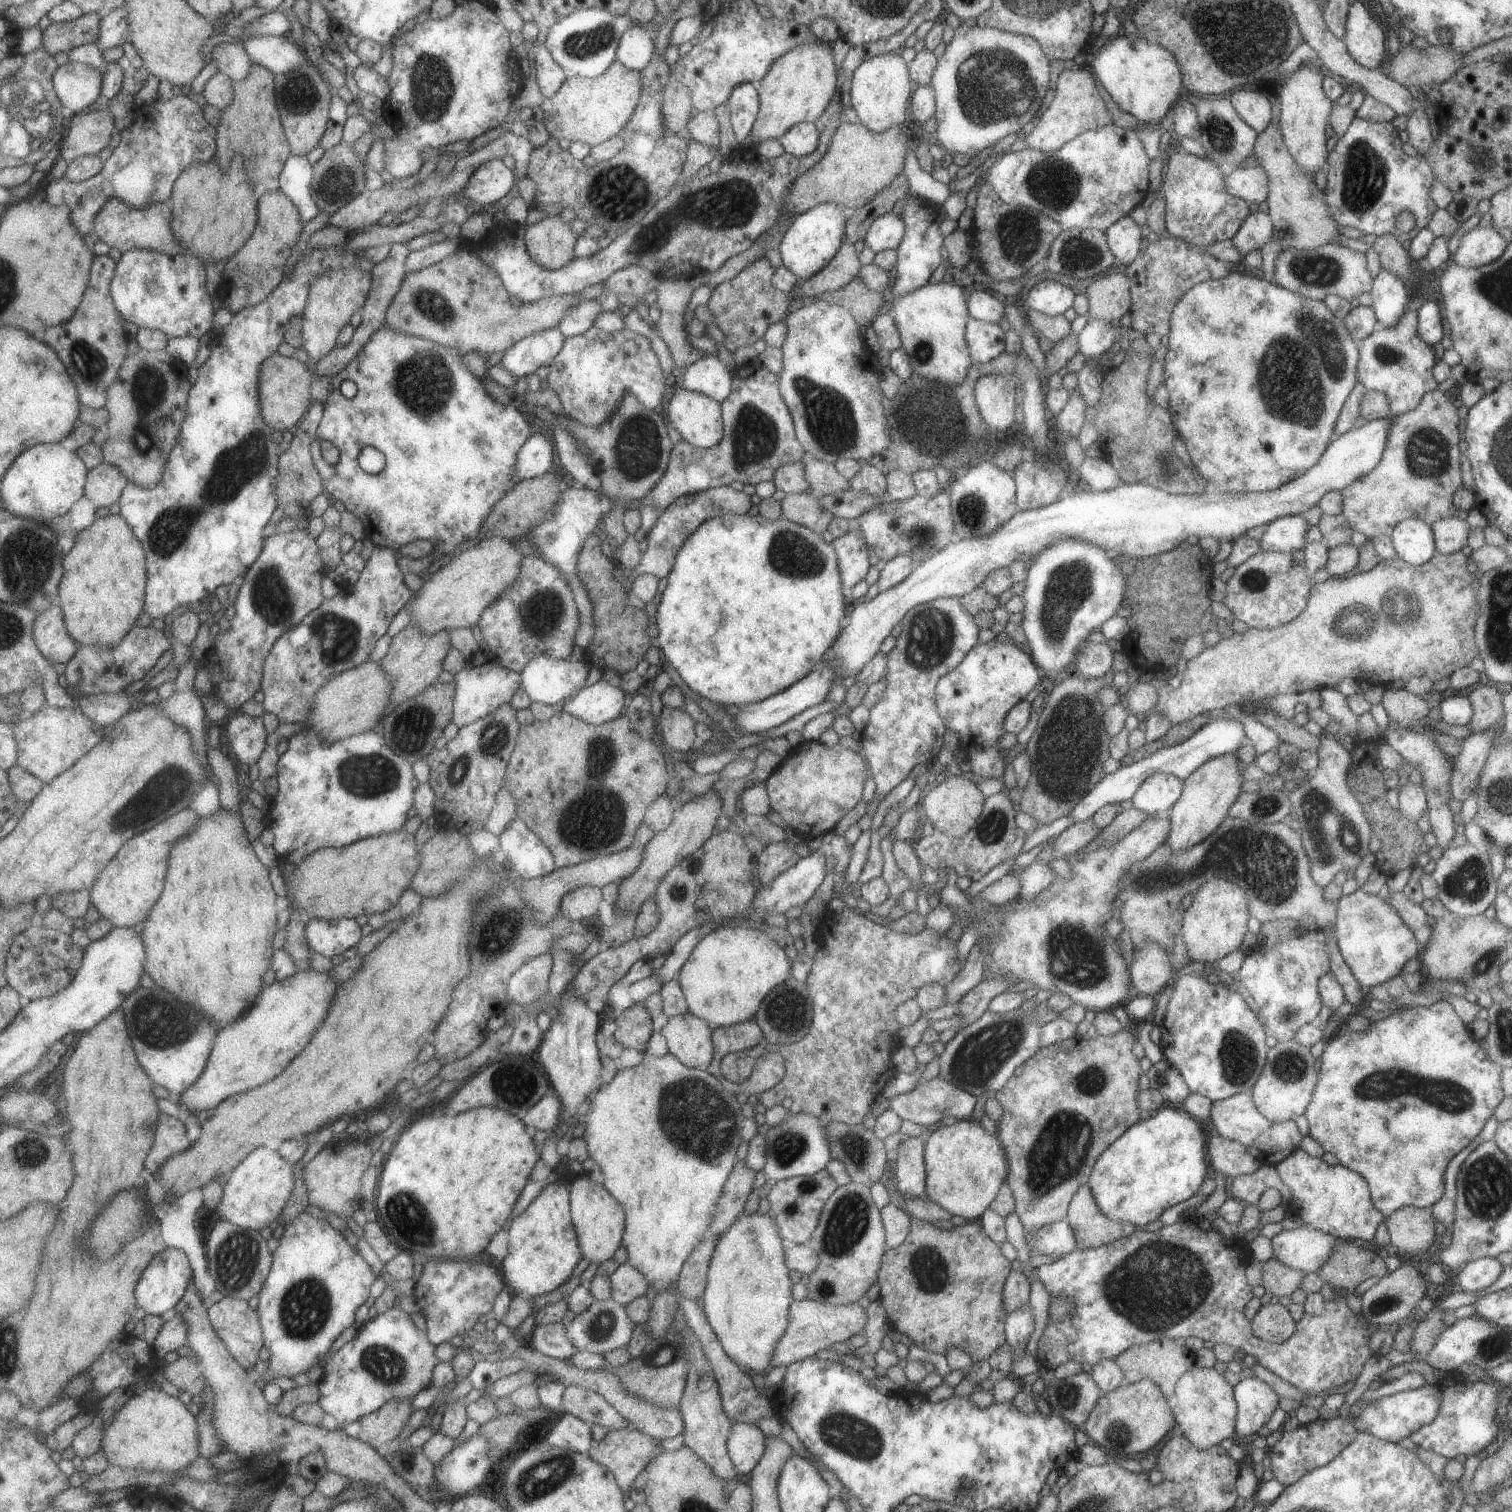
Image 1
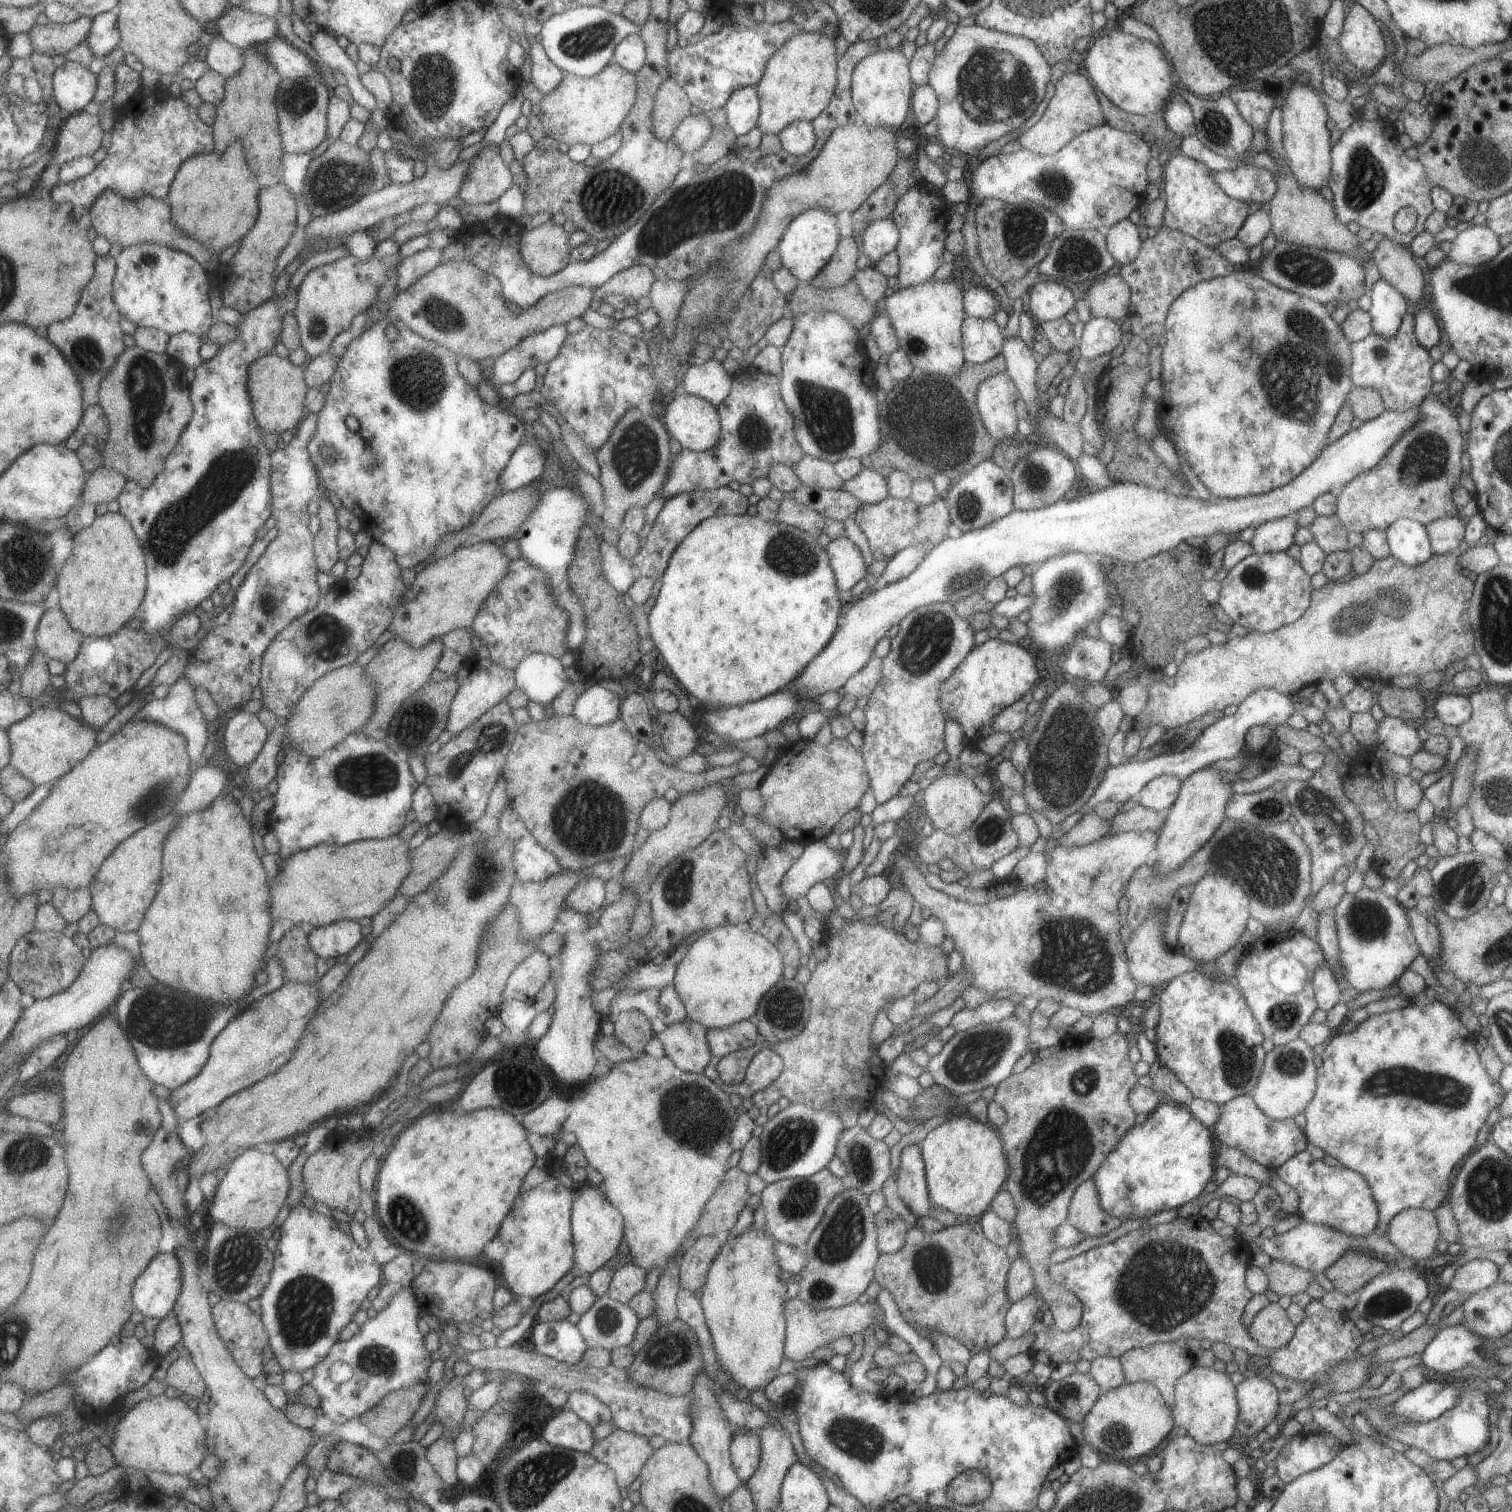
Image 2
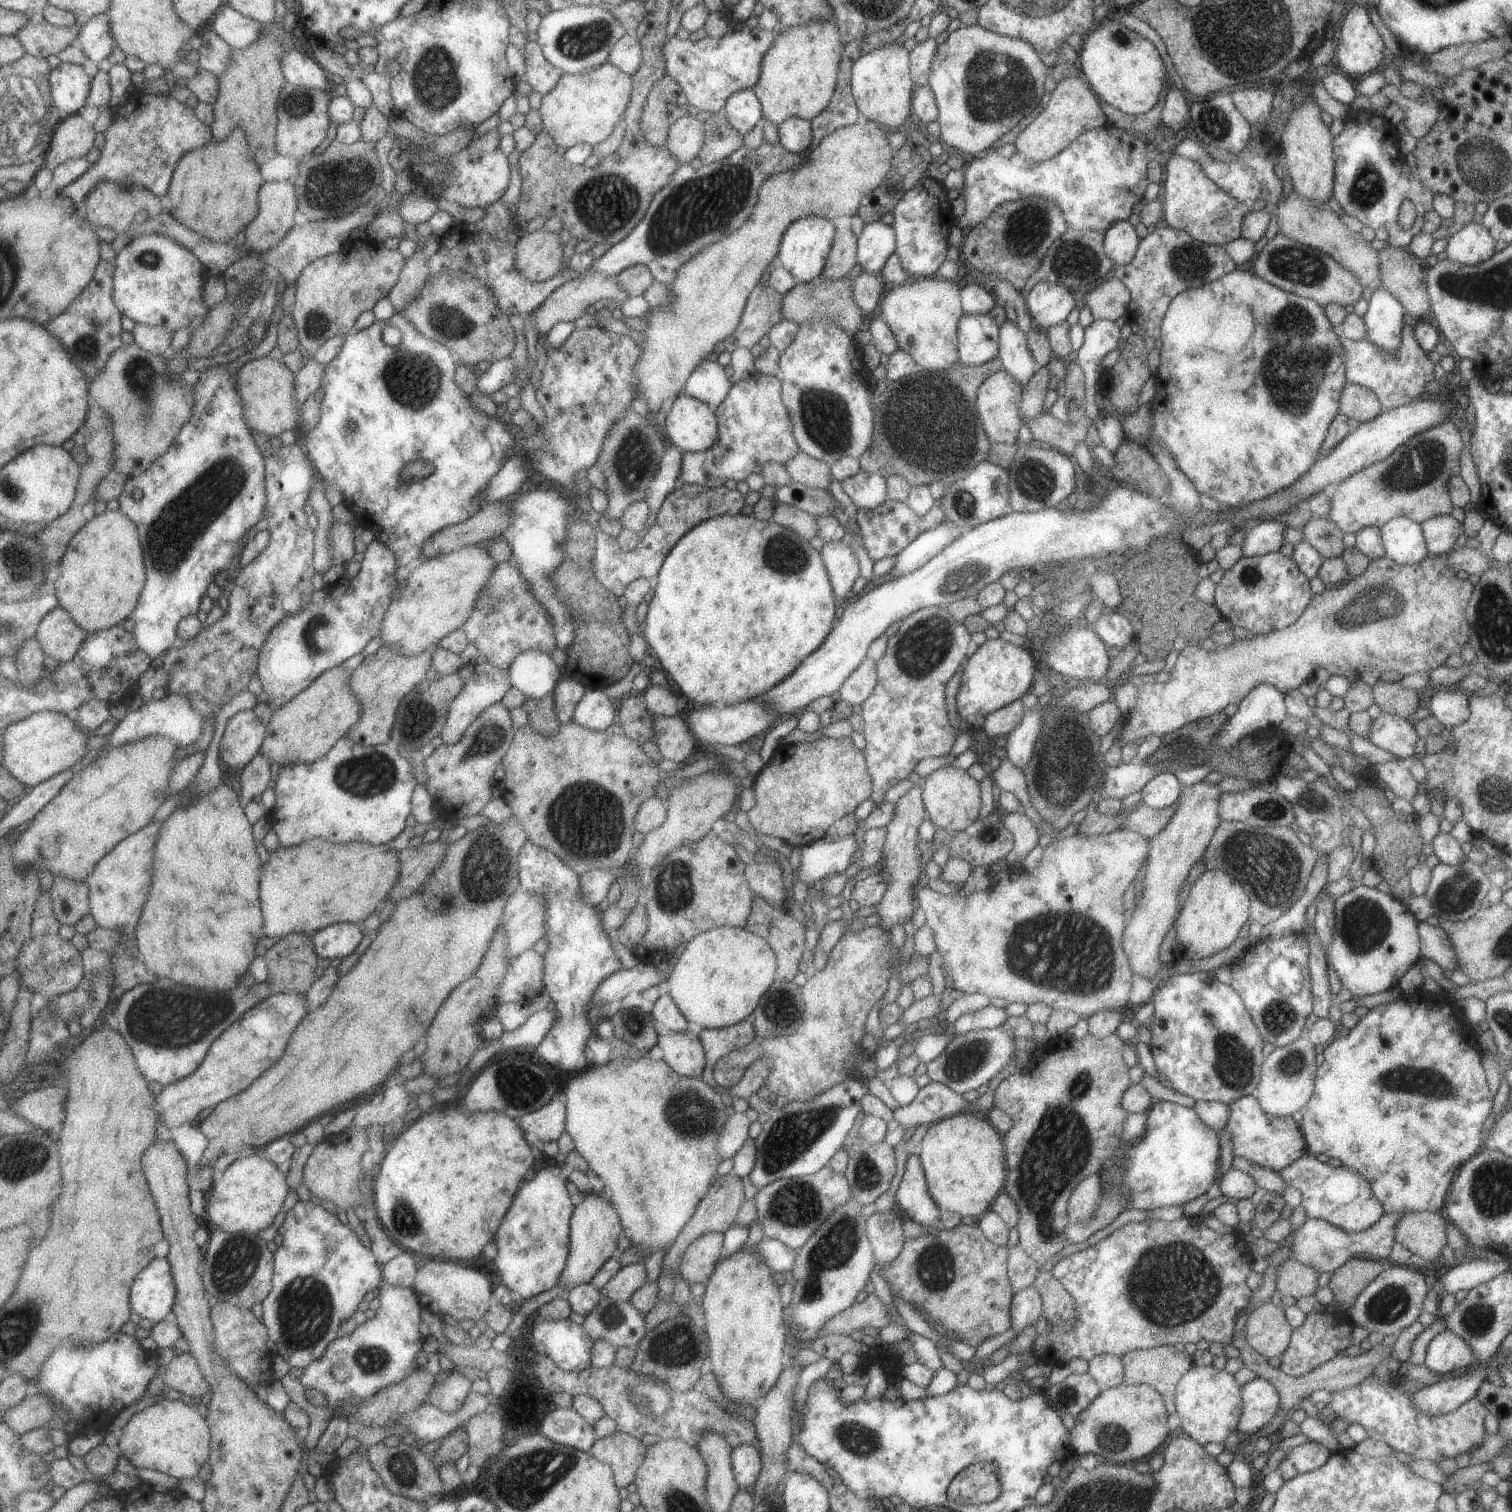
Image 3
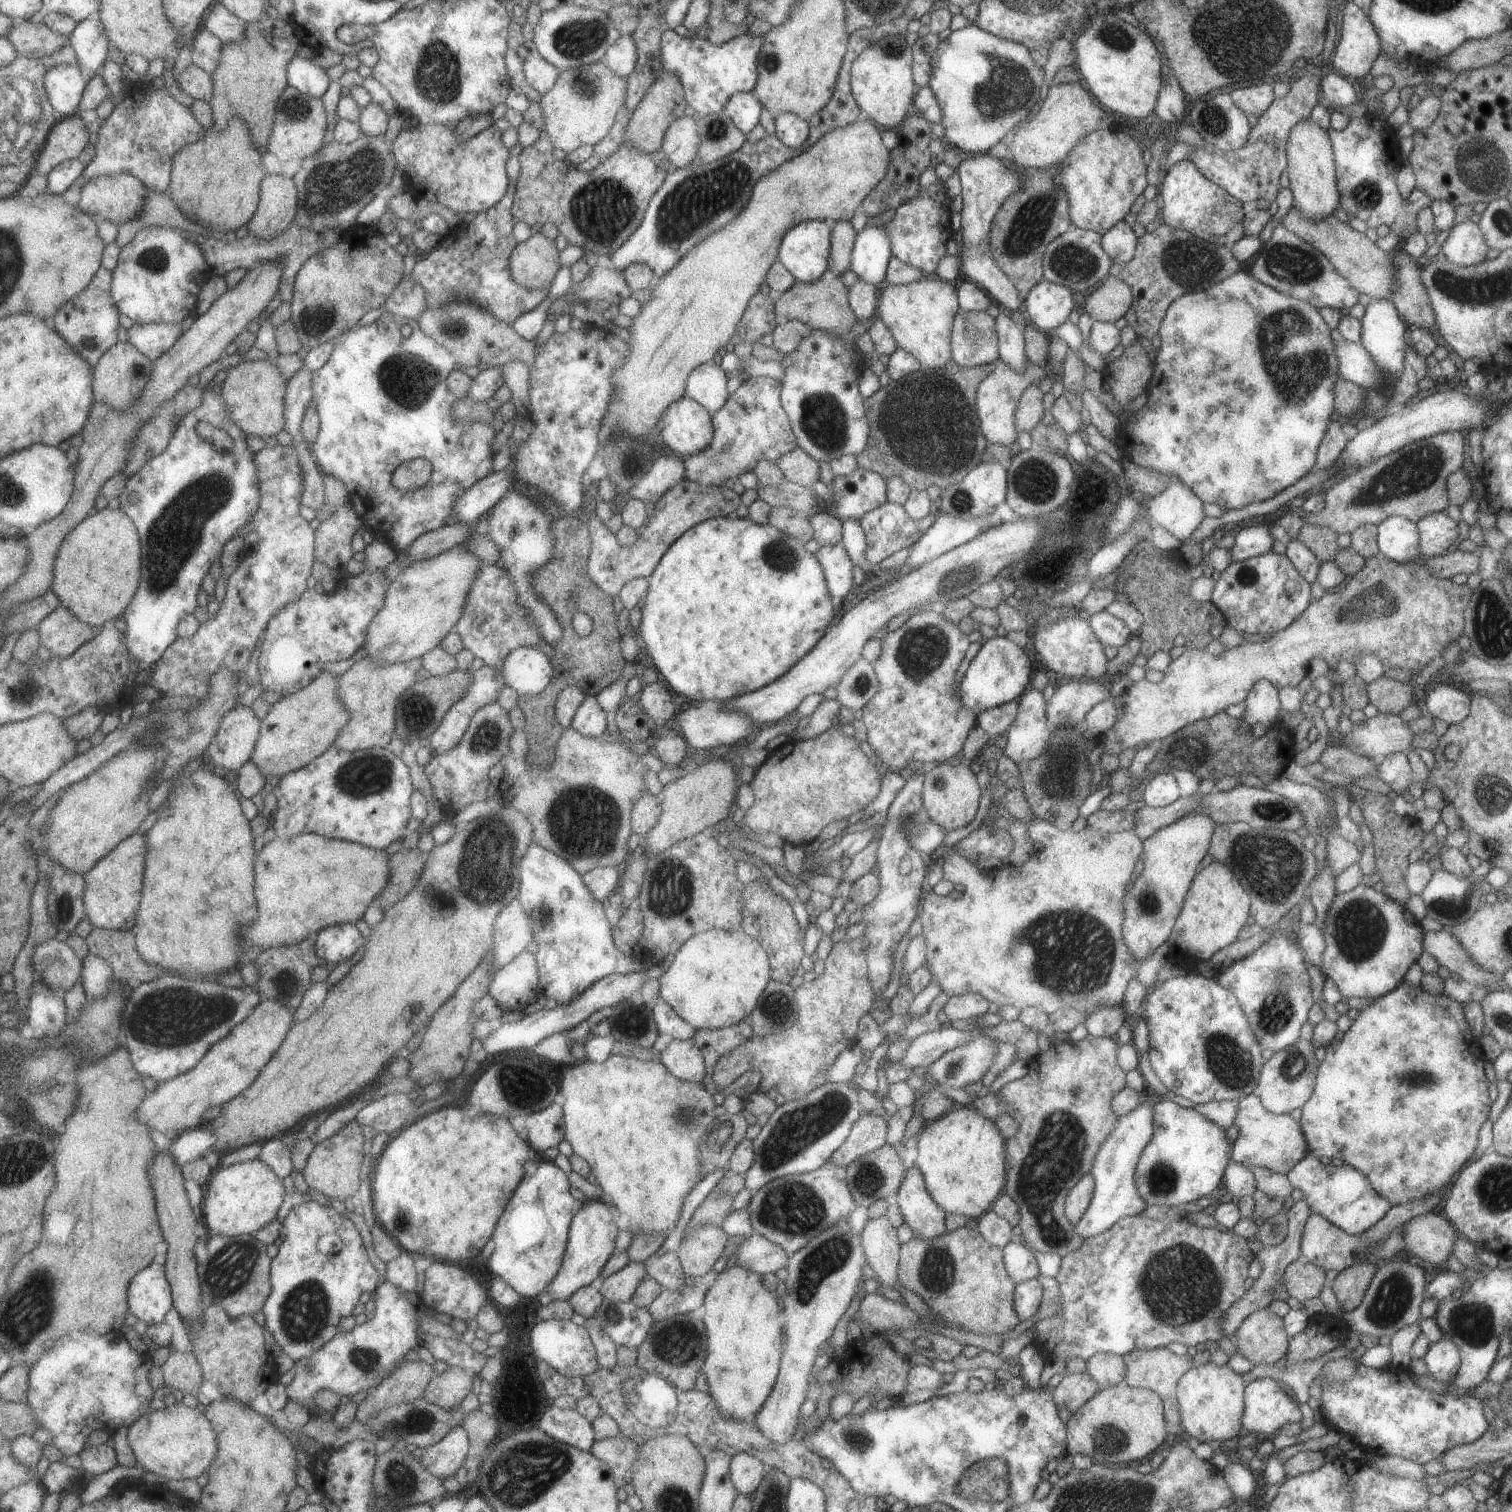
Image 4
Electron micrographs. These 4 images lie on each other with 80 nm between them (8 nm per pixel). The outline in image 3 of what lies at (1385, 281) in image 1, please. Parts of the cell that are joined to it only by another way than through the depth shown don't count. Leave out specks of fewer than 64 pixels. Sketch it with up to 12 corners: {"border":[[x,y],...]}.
{"border":[[1383,285],[1362,316],[1366,338],[1394,353],[1406,321]]}

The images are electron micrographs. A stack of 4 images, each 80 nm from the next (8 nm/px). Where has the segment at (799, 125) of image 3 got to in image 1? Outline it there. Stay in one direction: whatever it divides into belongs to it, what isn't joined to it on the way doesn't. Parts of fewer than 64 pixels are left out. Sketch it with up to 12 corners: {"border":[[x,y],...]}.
{"border":[[794,124],[777,139],[784,152],[801,158],[818,145],[817,127]]}

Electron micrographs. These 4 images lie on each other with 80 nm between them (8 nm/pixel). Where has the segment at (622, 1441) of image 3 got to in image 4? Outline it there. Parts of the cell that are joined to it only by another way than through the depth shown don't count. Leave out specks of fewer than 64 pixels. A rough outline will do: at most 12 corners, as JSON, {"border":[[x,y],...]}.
{"border":[[625,1435],[595,1440],[590,1453],[616,1488],[632,1480],[638,1446]]}

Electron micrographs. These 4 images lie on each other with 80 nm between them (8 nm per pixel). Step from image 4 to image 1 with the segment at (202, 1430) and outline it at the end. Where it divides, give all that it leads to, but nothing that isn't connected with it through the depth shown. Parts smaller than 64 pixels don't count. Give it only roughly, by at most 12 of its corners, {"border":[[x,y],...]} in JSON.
{"border":[[152,1387],[104,1425],[124,1469],[180,1471],[201,1457],[198,1418]]}

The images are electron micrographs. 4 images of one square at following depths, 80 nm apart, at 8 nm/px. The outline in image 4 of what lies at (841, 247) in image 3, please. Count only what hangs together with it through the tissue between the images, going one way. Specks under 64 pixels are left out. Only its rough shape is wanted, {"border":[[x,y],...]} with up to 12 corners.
{"border":[[849,221],[830,232],[827,271],[849,269],[856,232]]}

